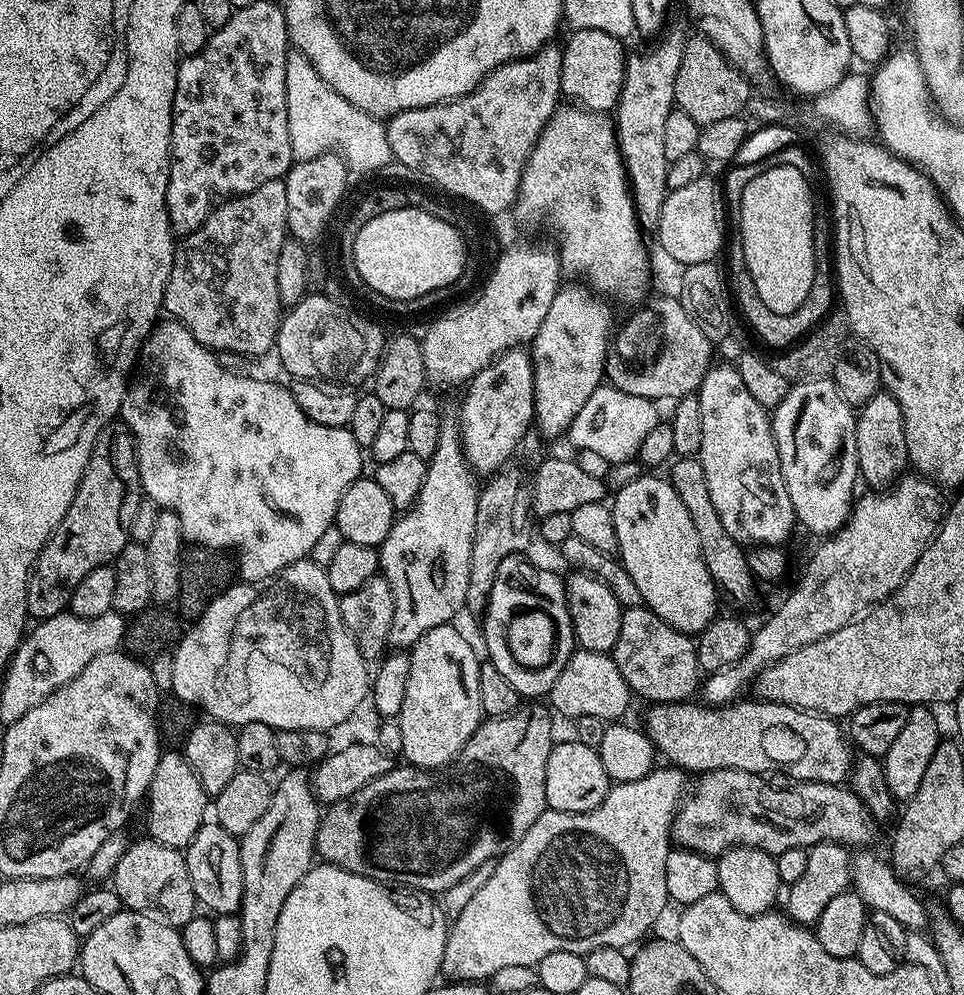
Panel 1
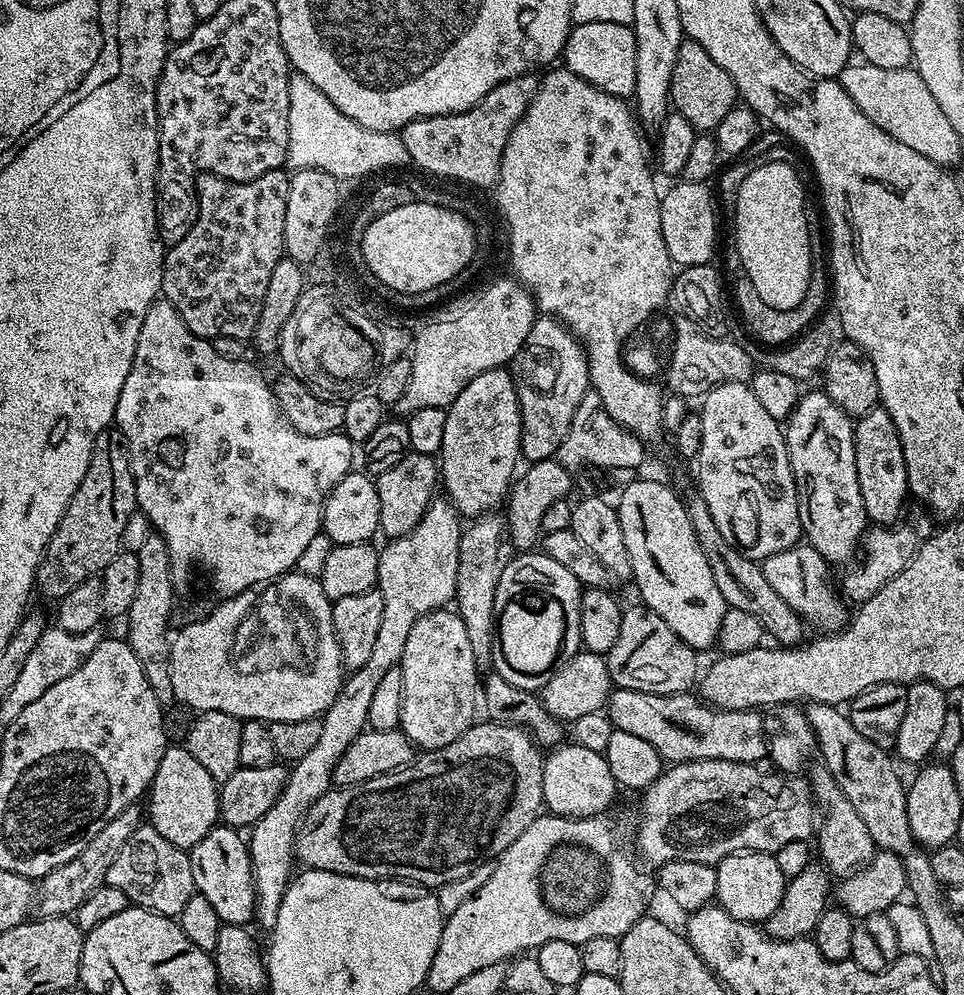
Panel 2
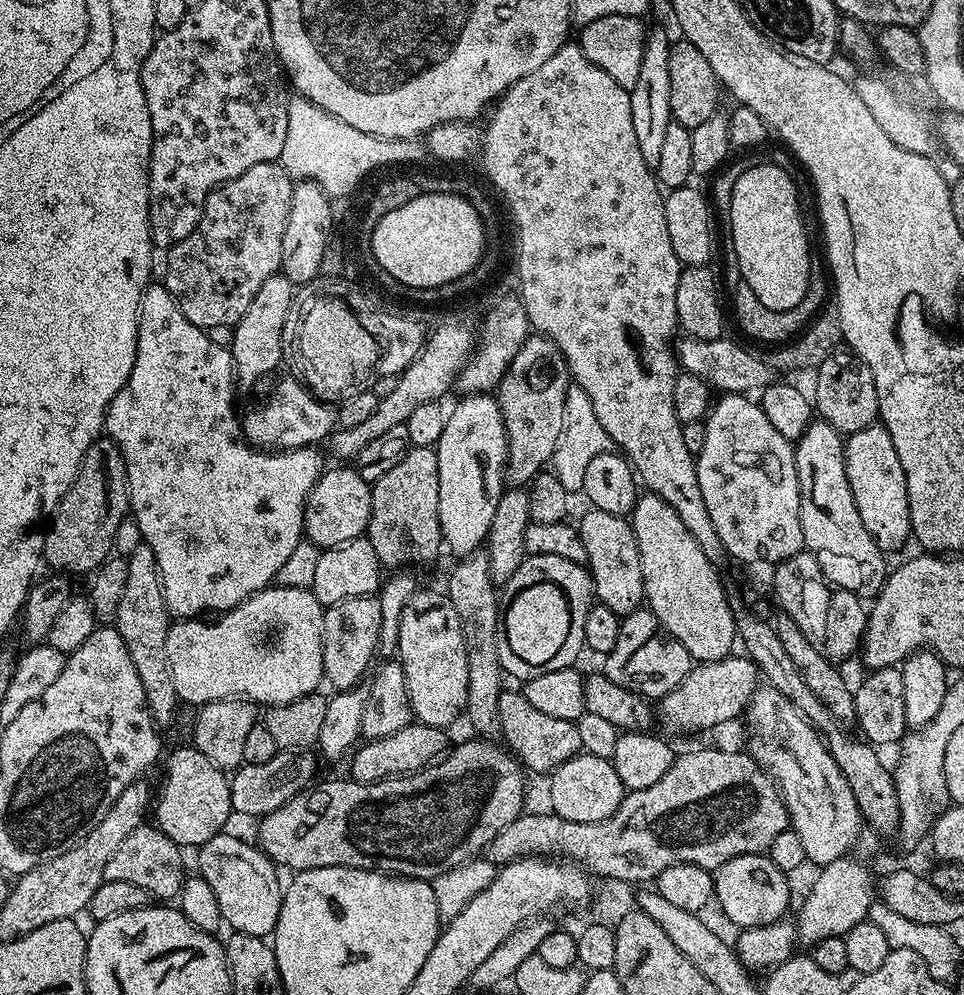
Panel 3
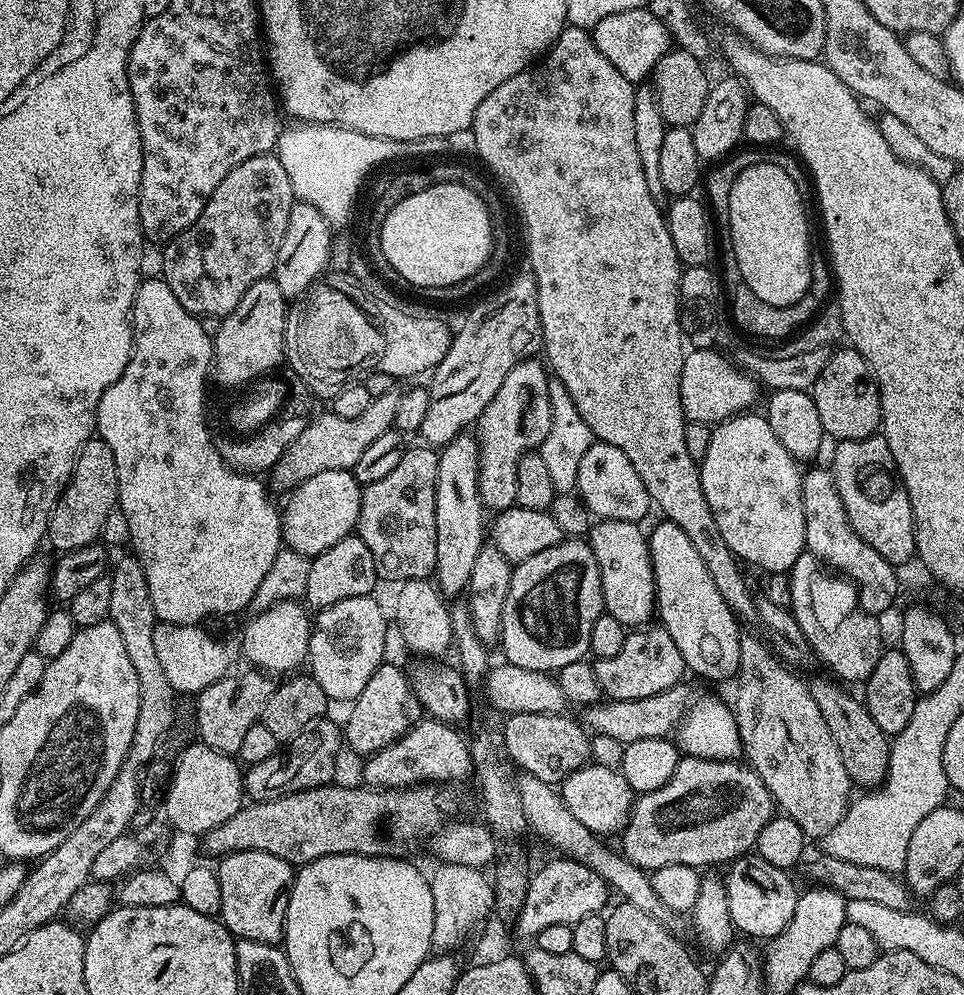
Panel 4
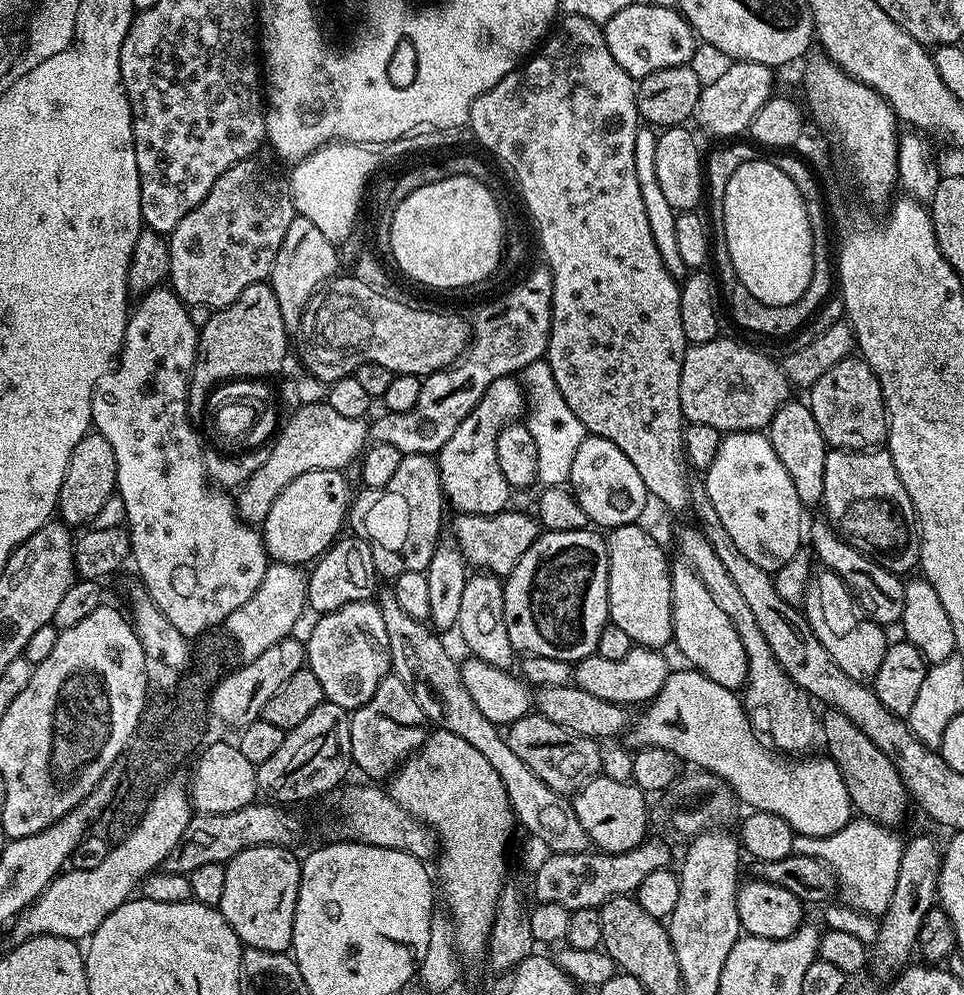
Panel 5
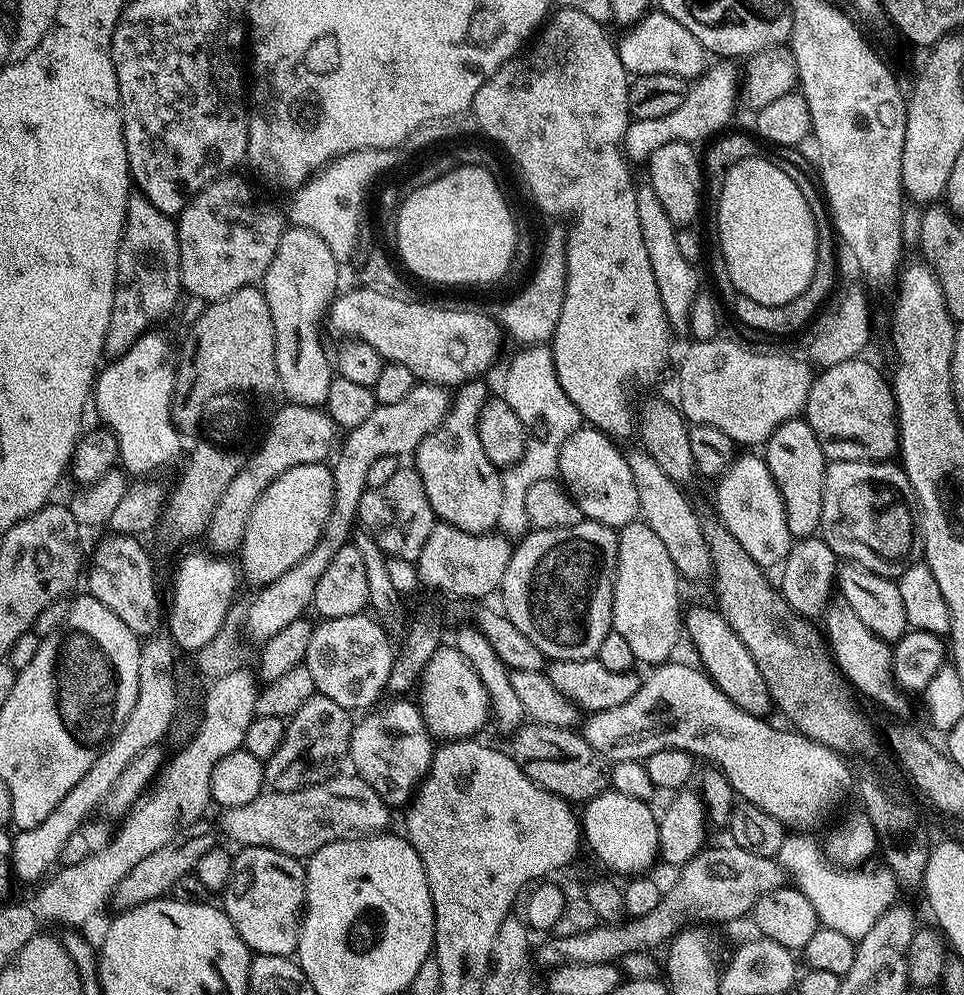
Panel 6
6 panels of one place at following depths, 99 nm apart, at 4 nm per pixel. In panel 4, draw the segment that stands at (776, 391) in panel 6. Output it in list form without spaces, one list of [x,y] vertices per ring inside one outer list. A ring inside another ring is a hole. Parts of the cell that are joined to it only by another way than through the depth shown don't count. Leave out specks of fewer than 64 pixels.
[[[697,348],[684,357],[680,401],[685,417],[691,422],[715,426],[731,416],[747,413],[756,400],[758,384],[731,359],[712,348]]]

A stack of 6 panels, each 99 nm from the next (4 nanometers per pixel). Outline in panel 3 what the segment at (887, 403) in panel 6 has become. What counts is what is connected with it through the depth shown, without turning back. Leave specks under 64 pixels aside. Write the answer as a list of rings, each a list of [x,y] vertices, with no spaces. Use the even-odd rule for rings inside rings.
[[[851,350],[831,352],[820,367],[815,369],[816,396],[814,392],[814,412],[834,430],[851,434],[866,426],[877,423],[880,415],[878,390],[874,386],[874,374],[863,358]]]

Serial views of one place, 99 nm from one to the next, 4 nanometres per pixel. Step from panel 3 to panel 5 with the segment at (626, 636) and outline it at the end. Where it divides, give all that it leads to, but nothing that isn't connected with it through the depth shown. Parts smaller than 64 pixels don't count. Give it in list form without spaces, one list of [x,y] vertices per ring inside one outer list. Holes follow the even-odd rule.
[[[633,646],[630,654],[615,660],[602,658],[595,654],[575,661],[574,683],[576,687],[586,690],[586,694],[594,694],[594,698],[602,698],[605,702],[614,702],[625,706],[632,704],[647,705],[662,690],[670,671],[668,660],[663,651],[655,648]]]

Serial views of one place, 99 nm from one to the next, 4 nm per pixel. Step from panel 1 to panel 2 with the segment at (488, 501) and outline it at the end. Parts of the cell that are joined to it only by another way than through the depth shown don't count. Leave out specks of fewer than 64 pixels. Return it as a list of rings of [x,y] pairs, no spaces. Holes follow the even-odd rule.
[[[485,514],[475,517],[472,524],[460,533],[458,546],[458,586],[454,611],[462,618],[462,626],[466,626],[466,635],[470,637],[470,646],[474,649],[476,667],[480,670],[492,668],[492,646],[496,635],[496,611],[494,598],[498,594],[498,578],[502,578],[502,570],[506,563],[506,520],[500,514]]]

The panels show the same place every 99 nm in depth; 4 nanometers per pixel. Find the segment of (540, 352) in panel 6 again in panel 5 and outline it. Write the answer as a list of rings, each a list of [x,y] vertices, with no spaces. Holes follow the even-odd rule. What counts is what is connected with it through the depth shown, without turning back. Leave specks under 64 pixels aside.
[[[547,359],[535,360],[522,373],[522,387],[526,393],[526,423],[530,434],[534,434],[534,446],[538,446],[537,481],[544,486],[564,486],[571,478],[574,454],[581,446],[586,433],[578,414],[566,406],[558,382],[554,382],[554,370],[550,370]]]

